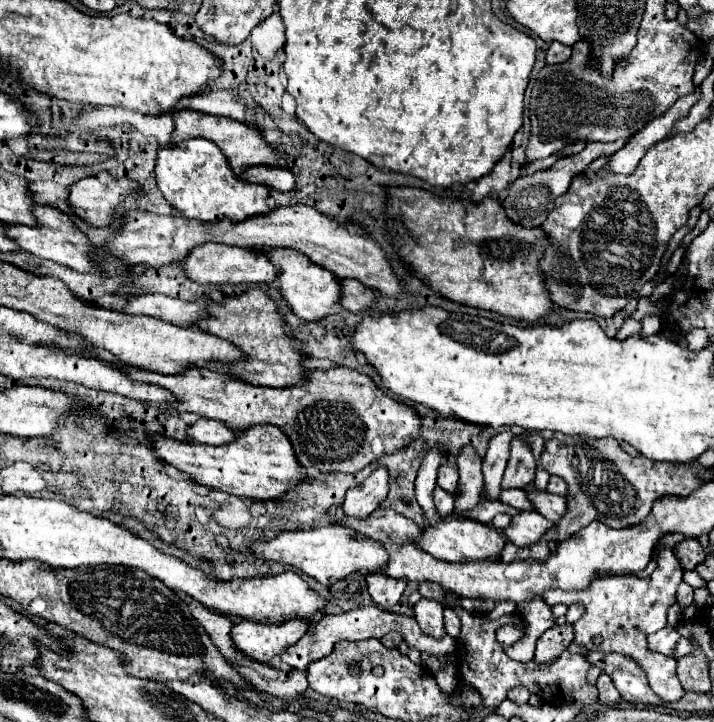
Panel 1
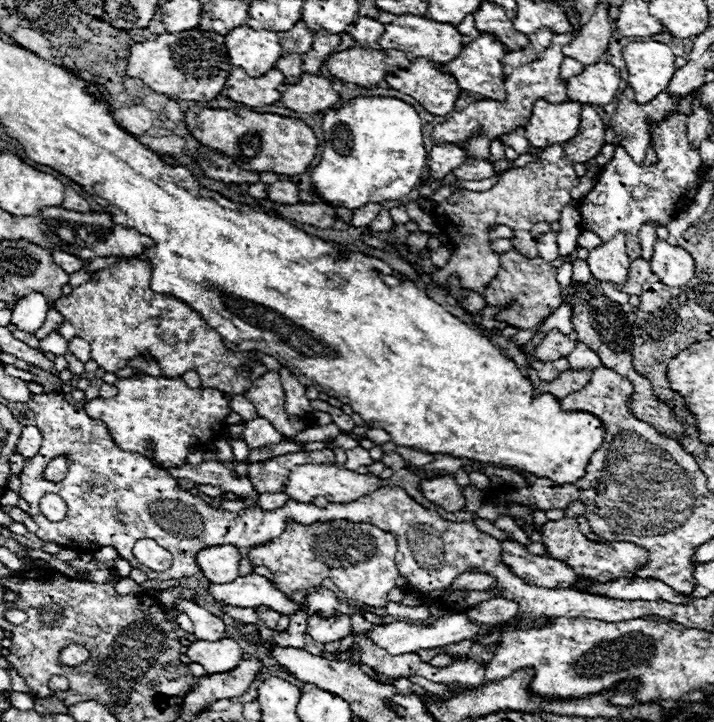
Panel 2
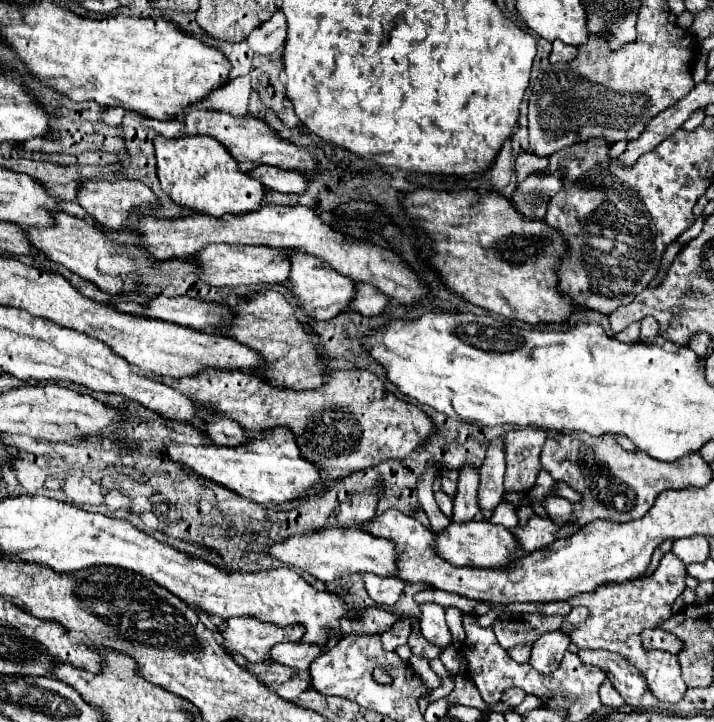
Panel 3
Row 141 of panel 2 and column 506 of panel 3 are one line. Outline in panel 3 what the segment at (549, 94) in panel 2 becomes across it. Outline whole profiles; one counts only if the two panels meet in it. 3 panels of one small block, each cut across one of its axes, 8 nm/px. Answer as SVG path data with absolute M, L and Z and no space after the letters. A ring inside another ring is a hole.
M516 428L504 436L506 458L506 492L528 492L542 470L540 450L546 442L546 430Z

